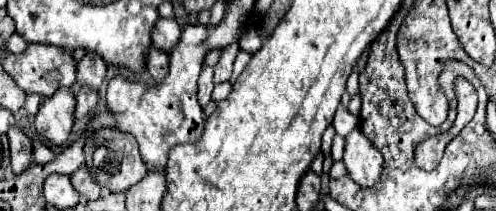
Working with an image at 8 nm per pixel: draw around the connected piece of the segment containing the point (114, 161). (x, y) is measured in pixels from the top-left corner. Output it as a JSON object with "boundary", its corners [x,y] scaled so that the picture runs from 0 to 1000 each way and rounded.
{"boundary":[[[200,607],[175,635],[167,730],[171,730],[171,796],[179,806],[188,853],[204,891],[232,910],[232,919],[260,900],[268,872],[276,872],[296,825],[296,787],[284,758],[284,730],[276,711],[276,664],[264,635],[252,635],[236,607]]]}

